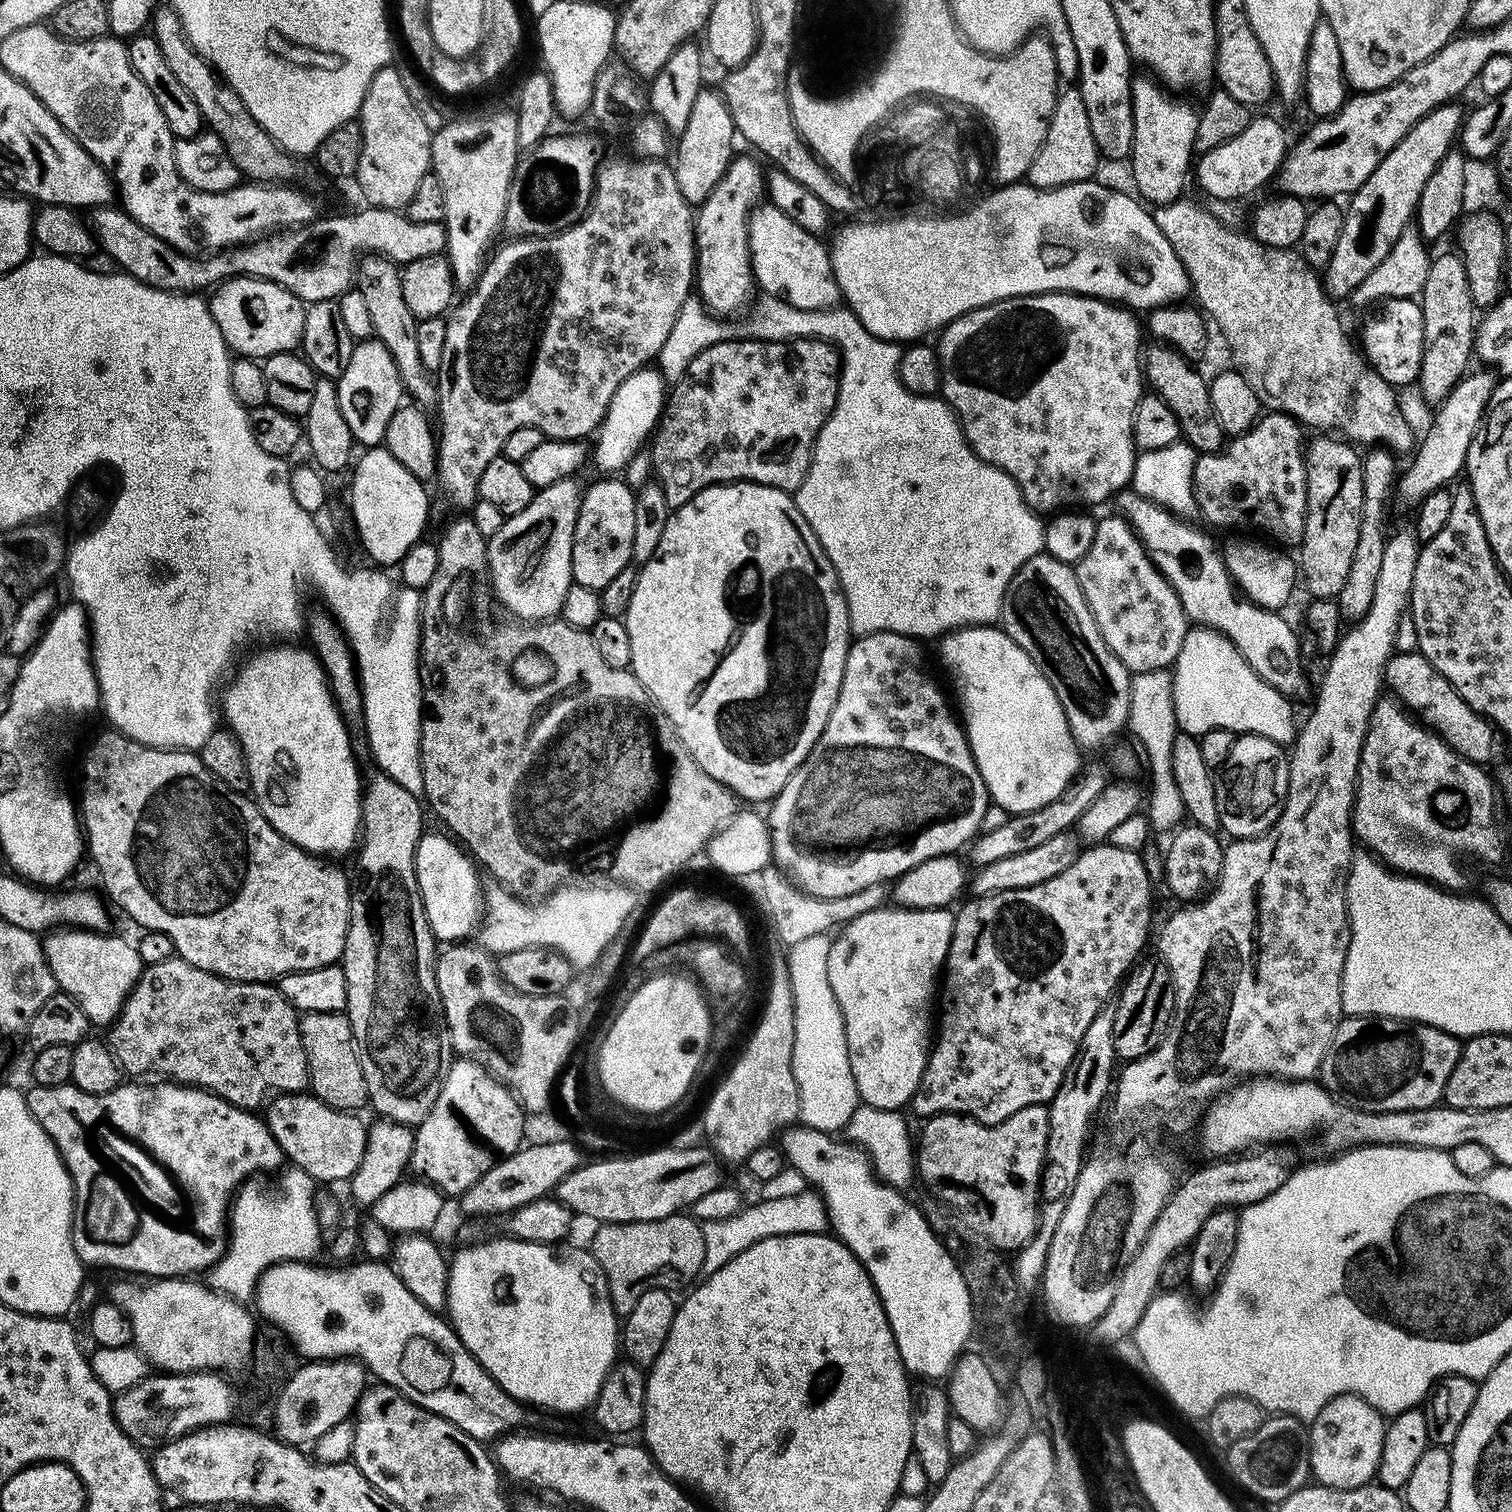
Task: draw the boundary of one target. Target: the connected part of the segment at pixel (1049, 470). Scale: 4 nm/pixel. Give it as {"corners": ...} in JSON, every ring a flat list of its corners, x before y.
{"corners":[[1040,292,1040,293,1039,293,1039,294,1037,294,1037,295,1036,295,1036,296,1015,296,1015,297,1014,297,1014,298,1010,298,1010,299,1009,299,1009,300,999,300,999,301,998,301,998,302,994,302,994,303,993,303,993,304,987,304,987,306,985,306,985,308,976,308,976,309,974,309,974,310,973,310,973,312,965,312,965,313,964,313,964,315,962,315,962,316,960,316,960,317,959,317,959,318,957,318,957,320,951,320,951,321,950,321,950,323,948,323,948,324,947,324,947,326,946,326,946,327,945,327,945,328,944,328,944,329,943,329,943,331,941,331,941,332,940,332,940,333,939,333,939,336,938,336,938,339,940,339,940,344,939,344,939,343,937,343,937,344,936,344,936,345,935,345,935,350,936,350,936,357,938,357,938,359,939,359,939,360,940,360,940,390,939,390,939,395,940,395,940,396,941,396,941,397,942,397,942,399,943,399,943,401,944,401,944,403,946,403,946,404,948,404,948,405,949,405,949,406,950,406,950,407,951,407,951,408,952,408,952,411,953,411,953,412,955,412,955,413,956,413,956,417,958,417,958,419,959,419,959,420,960,420,960,425,961,425,961,426,962,426,962,430,963,430,963,431,964,431,964,437,965,437,965,438,967,438,967,440,968,440,968,444,969,444,969,445,970,445,970,447,971,447,971,448,972,448,972,449,973,449,973,450,974,450,974,454,975,454,975,455,976,455,976,456,977,456,977,457,978,457,978,458,982,458,982,459,983,459,983,460,984,460,984,461,985,461,985,462,986,462,986,463,988,463,988,464,993,464,993,465,994,465,994,467,995,467,995,468,1001,468,1001,469,1002,469,1002,471,1003,471,1003,472,1005,472,1005,473,1006,473,1006,474,1010,474,1010,478,1014,478,1014,482,1015,482,1015,483,1016,483,1016,484,1017,484,1017,486,1018,486,1018,487,1019,487,1019,488,1020,488,1020,493,1021,493,1021,494,1022,494,1022,498,1023,498,1023,499,1024,499,1024,500,1025,500,1025,501,1026,501,1026,502,1027,502,1027,503,1028,503,1028,504,1029,504,1029,506,1030,506,1030,507,1032,507,1032,510,1033,510,1033,512,1035,512,1035,513,1037,513,1037,514,1045,514,1045,513,1044,513,1044,512,1048,512,1048,513,1047,513,1047,514,1056,514,1056,513,1059,513,1059,512,1060,512,1060,511,1061,511,1061,510,1064,510,1064,509,1068,509,1068,510,1072,510,1072,509,1075,509,1075,508,1076,508,1076,507,1077,507,1077,506,1084,506,1084,505,1080,505,1080,504,1100,504,1100,503,1102,503,1102,502,1103,502,1103,500,1108,500,1108,499,1109,499,1109,500,1108,500,1108,501,1111,501,1111,500,1112,500,1112,499,1113,499,1113,497,1115,497,1115,496,1116,496,1116,495,1117,495,1117,494,1119,494,1119,493,1121,493,1121,492,1123,492,1123,491,1125,491,1125,489,1127,489,1127,488,1128,488,1128,487,1129,487,1129,485,1131,485,1131,482,1132,482,1132,471,1133,471,1133,470,1134,470,1134,468,1135,468,1135,462,1136,462,1136,457,1137,457,1137,455,1138,455,1138,449,1137,449,1137,446,1136,446,1136,443,1135,443,1135,442,1134,442,1134,438,1133,438,1133,437,1132,437,1132,423,1133,423,1133,422,1134,422,1134,414,1135,414,1135,413,1136,413,1136,407,1137,407,1137,406,1138,406,1138,402,1139,402,1139,401,1140,401,1140,397,1141,397,1141,395,1142,395,1142,393,1143,393,1143,392,1144,392,1144,391,1145,391,1145,388,1146,388,1146,384,1145,384,1145,381,1144,381,1144,380,1143,380,1143,379,1142,379,1142,343,1141,343,1141,344,1140,344,1140,332,1141,332,1141,336,1142,336,1142,324,1141,324,1141,321,1140,321,1140,324,1139,324,1139,322,1138,322,1138,321,1136,321,1136,320,1135,320,1135,318,1134,318,1134,317,1132,317,1132,316,1131,316,1131,315,1132,315,1132,316,1135,316,1135,315,1133,315,1133,313,1132,313,1132,312,1131,312,1131,311,1129,311,1129,309,1128,309,1128,308,1127,308,1127,307,1124,307,1124,306,1121,306,1121,305,1119,305,1119,304,1117,304,1117,303,1115,303,1115,302,1109,302,1109,301,1107,301,1107,300,1099,300,1099,299,1098,299,1098,297,1097,297,1097,296,1079,296,1079,294,1078,294,1078,293,1076,293,1076,292]]}

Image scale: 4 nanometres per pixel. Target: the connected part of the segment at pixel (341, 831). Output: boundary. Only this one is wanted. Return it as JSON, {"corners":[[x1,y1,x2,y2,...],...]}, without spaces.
{"corners":[[288,642,277,644,280,644,277,648,264,648,261,652,254,653,244,665,241,663,235,669,236,684,230,685,228,689,225,687,222,692,222,720,228,731,238,738,238,742,246,754,248,777,252,783,250,792,255,799,256,805,260,808,260,813,268,819,270,826,274,826,274,830,278,830,278,834,282,834,290,842,294,842,308,852,323,854,328,858,336,858,332,856,340,856,343,852,348,851,351,853,357,847,360,835,360,810,359,807,354,806,354,800,352,804,352,795,355,792,357,795,362,788,362,776,360,780,359,774,356,773,356,760,352,757,352,743,354,743,354,740,347,726,344,725,340,711,336,708,336,701,332,698,332,690,328,687,328,677,325,676,323,668,320,667,320,661,307,647,305,647,306,649,291,648,288,645,291,643]]}

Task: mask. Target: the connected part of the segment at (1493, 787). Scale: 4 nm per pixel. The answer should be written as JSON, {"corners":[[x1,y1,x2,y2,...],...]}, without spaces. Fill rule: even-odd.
{"corners":[[1381,698,1372,707,1372,717,1368,720,1368,733,1360,751,1360,769,1356,775,1356,801,1352,804,1352,835,1359,843,1361,840,1364,843,1361,845,1371,852,1384,867,1392,869,1393,872,1414,876,1417,880,1427,880,1429,884,1435,884,1436,887,1453,894,1463,893,1467,889,1464,887,1468,884,1468,868,1464,865,1467,860,1481,860,1484,864,1500,864,1508,852,1508,844,1504,841,1504,832,1500,829,1500,816,1496,813,1498,788,1493,777,1491,780,1484,772,1487,771,1481,765,1470,762,1464,756,1459,756,1440,735,1421,723,1399,700]]}

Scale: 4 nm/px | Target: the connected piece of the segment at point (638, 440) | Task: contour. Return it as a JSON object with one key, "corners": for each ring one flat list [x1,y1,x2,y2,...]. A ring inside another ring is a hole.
{"corners":[[645,366,630,374,618,386,614,398,610,398,608,412,604,415,598,431,595,433,594,460,601,468,601,473,616,474,627,466,628,460,634,458,639,448,645,447,656,424,660,421,660,413,664,410,666,399,666,381,655,367]]}

